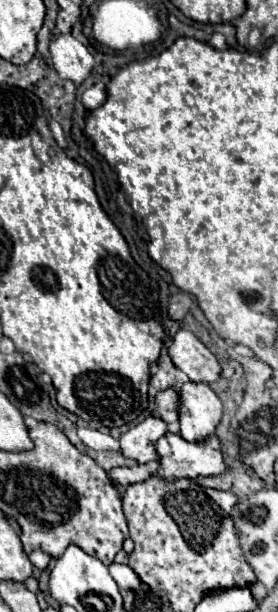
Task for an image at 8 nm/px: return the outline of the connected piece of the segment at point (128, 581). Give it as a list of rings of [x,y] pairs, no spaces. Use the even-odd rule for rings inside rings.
[[[110,564],[110,574],[116,580],[118,588],[122,588],[122,590],[138,590],[140,588],[140,576],[126,564]]]

